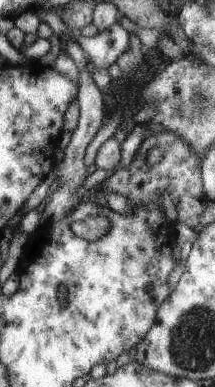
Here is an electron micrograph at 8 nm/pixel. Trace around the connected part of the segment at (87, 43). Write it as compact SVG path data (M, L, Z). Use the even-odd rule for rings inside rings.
M114 23L100 30L93 37L76 35L76 41L87 61L96 68L114 70L114 61L128 46L128 32Z

